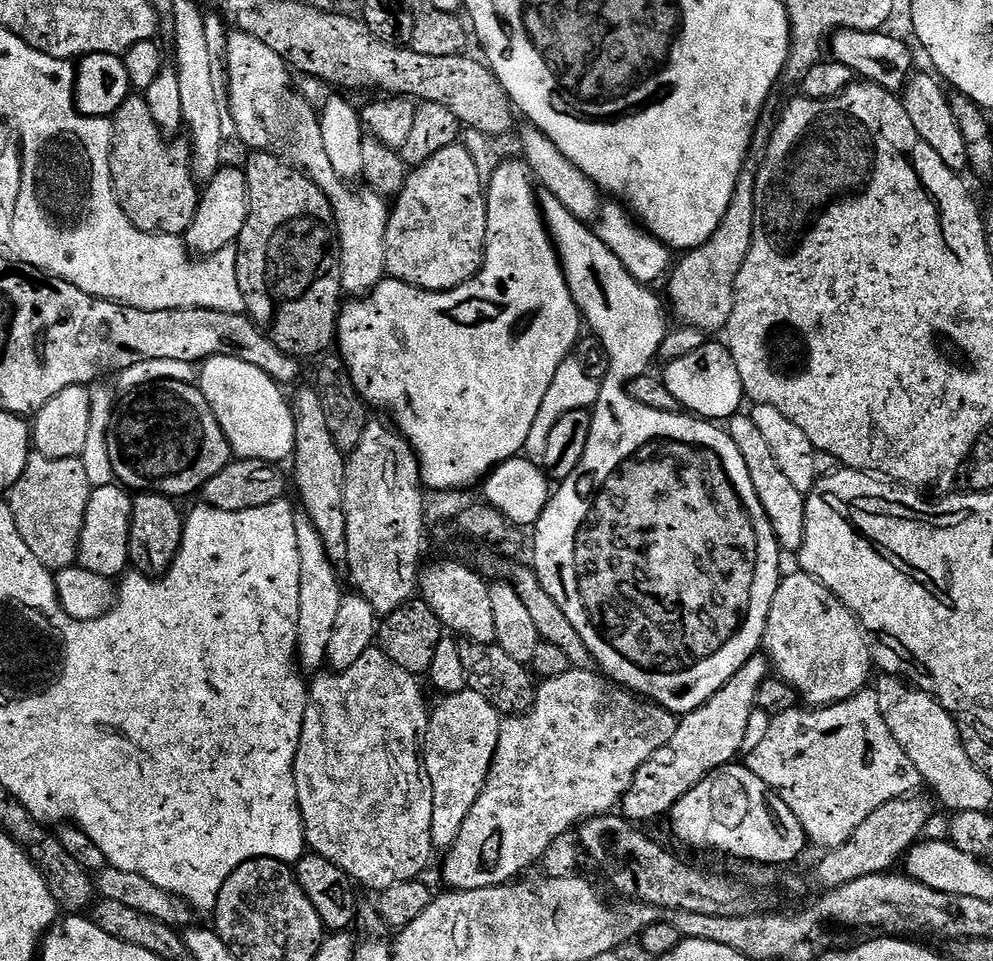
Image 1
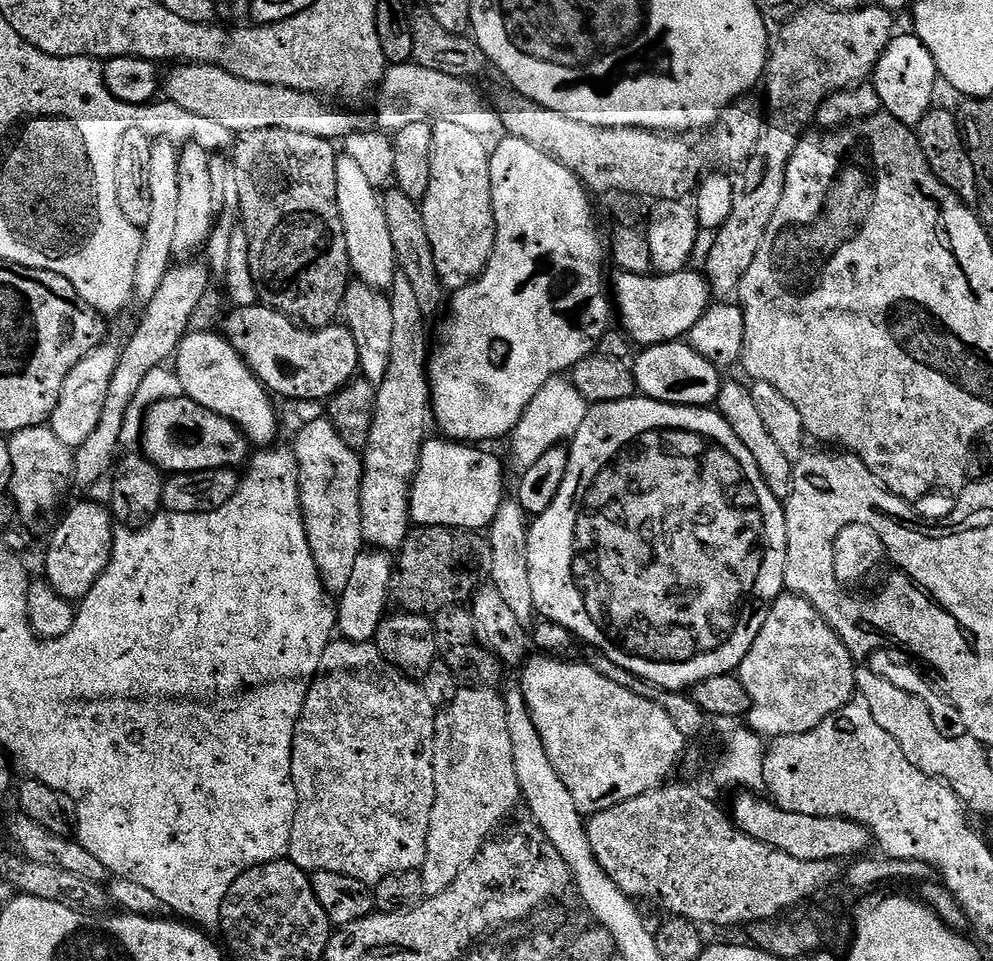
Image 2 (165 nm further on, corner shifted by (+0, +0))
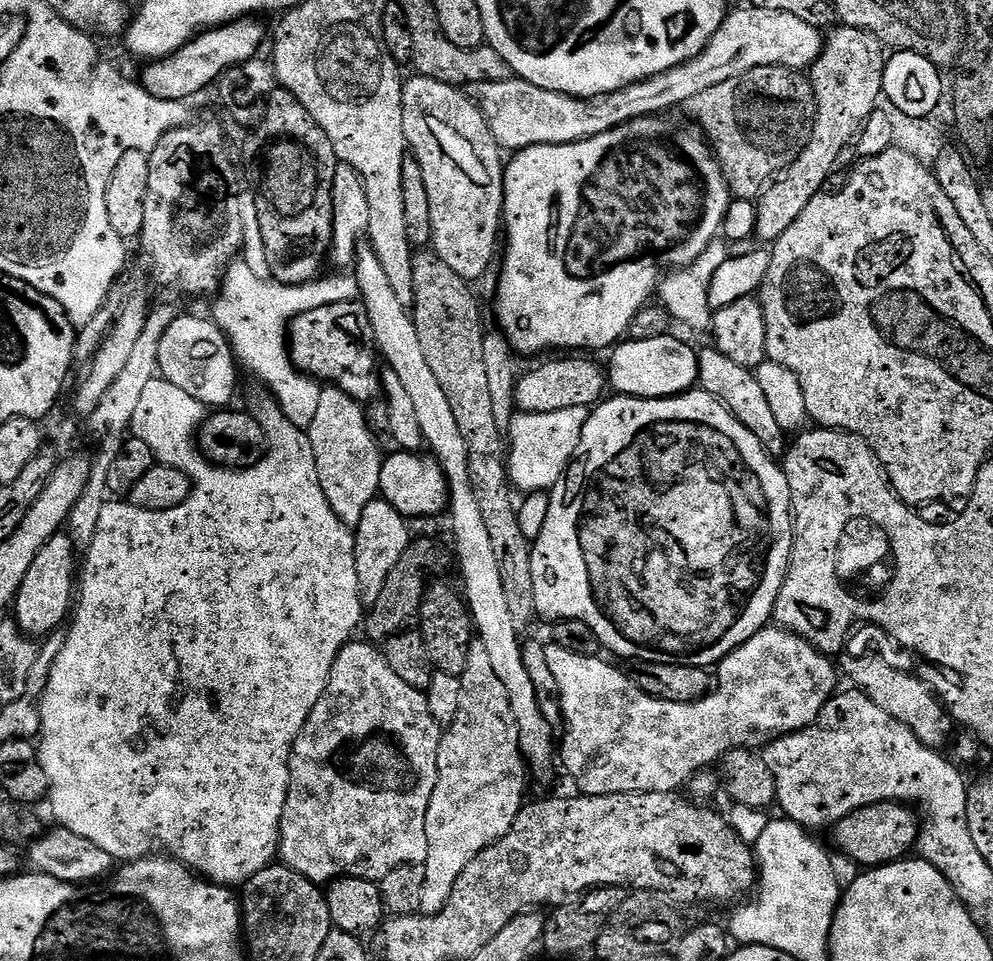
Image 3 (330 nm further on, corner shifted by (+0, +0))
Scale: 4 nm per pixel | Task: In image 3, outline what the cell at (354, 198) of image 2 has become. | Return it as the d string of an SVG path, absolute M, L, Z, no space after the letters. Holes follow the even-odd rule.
M364 246L361 247L359 252L357 252L356 263L354 265L354 275L357 278L358 290L360 291L359 299L362 301L364 309L366 309L368 312L370 326L372 327L372 335L376 337L376 351L382 357L383 363L388 368L394 370L394 374L398 374L399 380L402 381L402 387L406 389L408 396L412 399L415 413L418 416L418 426L421 428L421 434L424 436L424 444L427 445L428 448L429 446L432 447L432 449L430 449L431 455L439 460L440 465L447 476L449 492L448 515L450 514L450 518L452 520L452 534L454 536L454 544L456 546L456 558L458 560L458 566L464 580L464 588L462 587L462 592L465 597L465 604L468 605L469 616L472 617L472 623L478 642L485 647L486 654L489 655L490 662L492 665L494 665L494 671L498 674L498 679L501 680L502 686L506 686L506 694L510 694L510 710L514 714L514 722L516 723L516 729L520 735L520 753L524 755L525 765L527 765L531 771L533 768L533 770L536 772L548 772L552 768L552 756L554 760L554 753L557 751L558 744L557 741L552 741L552 737L554 737L554 731L549 722L546 722L546 718L542 716L542 711L539 710L538 696L535 694L534 685L532 682L530 682L529 675L526 674L525 663L522 660L522 644L520 639L518 640L518 636L520 636L520 630L514 626L514 620L510 615L510 610L507 609L506 594L503 593L502 576L499 573L498 562L495 561L494 557L494 546L491 545L490 534L487 533L486 522L483 521L478 500L474 496L473 484L469 482L469 452L466 450L466 441L462 439L462 434L458 434L458 422L454 422L454 413L450 410L450 402L446 398L446 394L443 392L441 384L439 384L437 381L436 375L431 372L429 364L426 363L426 357L424 357L422 346L418 342L418 330L412 321L412 313L402 302L398 302L398 294L394 294L394 289L390 286L390 281L386 278L385 271L382 270L382 262L378 262L378 254L374 254L372 247Z

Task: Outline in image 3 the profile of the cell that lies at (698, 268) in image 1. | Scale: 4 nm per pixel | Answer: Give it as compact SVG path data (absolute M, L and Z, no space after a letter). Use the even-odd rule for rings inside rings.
M836 26L823 37L820 56L810 65L816 103L812 133L800 157L783 169L764 193L759 193L760 200L758 196L755 201L755 239L765 240L768 246L775 244L782 234L786 234L786 230L790 230L790 226L794 226L794 222L798 222L798 214L810 206L812 199L825 191L824 183L831 178L844 147L853 143L852 135L855 132L857 135L870 120L872 112L876 111L878 94L884 92L885 63L885 45L872 32Z

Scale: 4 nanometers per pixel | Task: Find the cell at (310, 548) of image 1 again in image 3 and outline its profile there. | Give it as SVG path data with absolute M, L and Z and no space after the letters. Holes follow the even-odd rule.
M328 386L319 399L318 411L306 433L314 450L318 482L330 510L338 514L343 524L355 526L365 513L366 506L377 499L379 471L382 470L382 449L368 428L361 401L350 398L341 388Z

